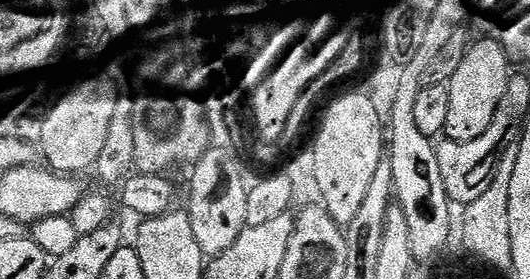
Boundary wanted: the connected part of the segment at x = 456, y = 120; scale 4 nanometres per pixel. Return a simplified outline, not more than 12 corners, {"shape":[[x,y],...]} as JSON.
{"shape":[[479,40],[447,86],[452,142],[493,124],[513,67]]}

